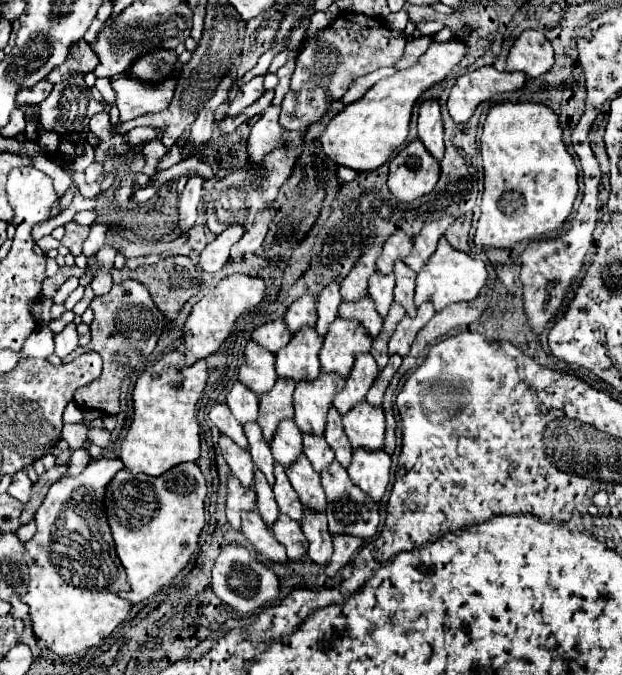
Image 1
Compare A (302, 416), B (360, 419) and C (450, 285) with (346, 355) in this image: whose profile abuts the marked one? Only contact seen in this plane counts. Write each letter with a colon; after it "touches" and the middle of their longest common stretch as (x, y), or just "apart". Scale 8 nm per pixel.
A: touches (333, 372)
B: apart
C: apart

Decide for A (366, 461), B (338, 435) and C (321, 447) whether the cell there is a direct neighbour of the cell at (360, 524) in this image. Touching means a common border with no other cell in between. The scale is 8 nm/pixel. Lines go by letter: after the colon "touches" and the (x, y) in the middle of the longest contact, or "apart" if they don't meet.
A: touches (360, 488)
B: touches (340, 463)
C: touches (328, 465)

